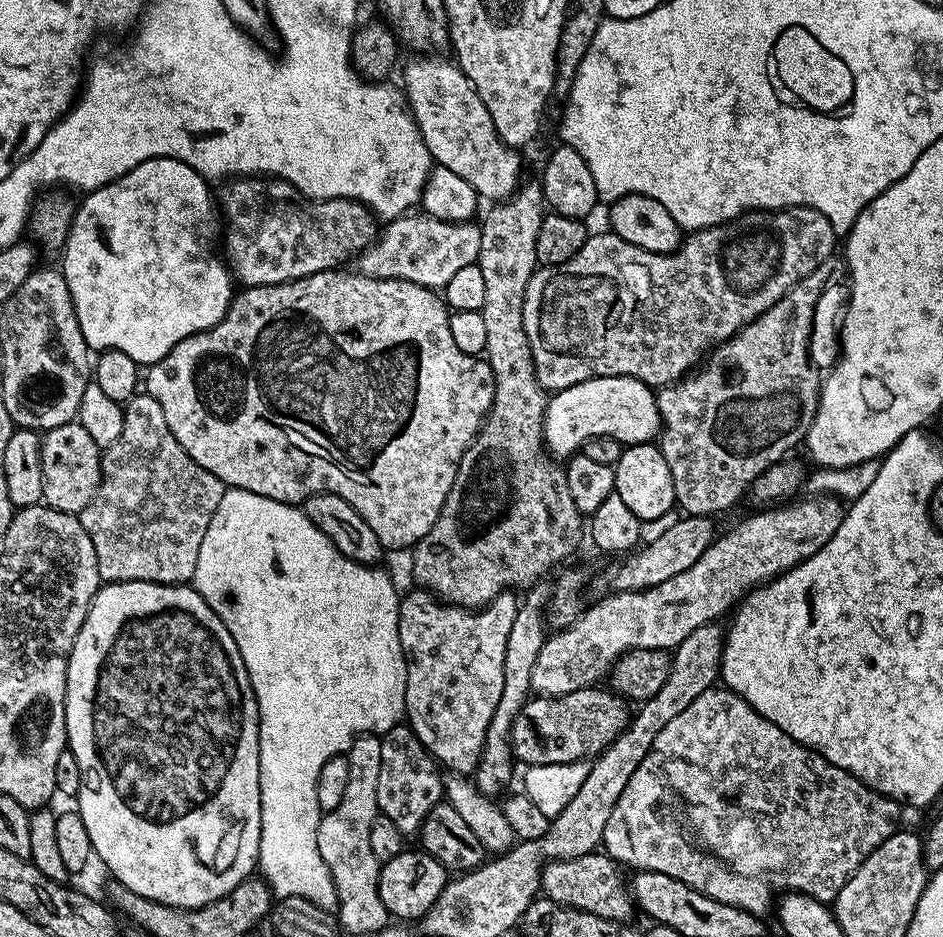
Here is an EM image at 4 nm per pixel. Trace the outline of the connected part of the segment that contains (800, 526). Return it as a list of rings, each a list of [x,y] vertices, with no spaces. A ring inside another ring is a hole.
[[[816,494],[811,498],[813,500],[797,499],[795,502],[755,511],[752,514],[754,516],[738,521],[725,536],[717,535],[694,566],[666,582],[650,585],[640,591],[613,592],[597,599],[593,608],[585,607],[573,624],[561,627],[553,636],[551,633],[545,639],[542,654],[538,654],[538,662],[534,662],[532,692],[537,696],[565,696],[574,690],[599,685],[600,679],[609,675],[612,665],[630,650],[675,650],[689,634],[698,630],[698,626],[719,621],[719,616],[724,611],[727,613],[737,598],[769,580],[776,579],[784,572],[789,572],[794,566],[810,558],[810,554],[822,550],[834,530],[838,530],[846,508],[839,499],[823,494]]]

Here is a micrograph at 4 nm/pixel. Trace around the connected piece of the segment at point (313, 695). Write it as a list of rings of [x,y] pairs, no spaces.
[[[228,488],[222,494],[222,502],[218,502],[218,510],[214,510],[214,518],[210,518],[210,526],[206,526],[206,538],[202,538],[202,546],[198,549],[198,566],[194,570],[191,583],[194,585],[196,592],[202,594],[202,598],[208,603],[210,610],[214,610],[214,614],[218,614],[218,618],[222,618],[222,622],[226,626],[226,630],[230,630],[234,642],[238,642],[238,650],[242,654],[242,662],[248,671],[250,686],[254,690],[256,701],[258,702],[258,718],[260,719],[260,729],[258,730],[258,766],[260,767],[260,859],[258,861],[258,872],[264,881],[268,883],[273,897],[276,898],[293,896],[294,898],[306,898],[310,902],[314,902],[319,908],[332,910],[337,907],[334,878],[330,874],[326,862],[322,862],[322,854],[318,854],[318,826],[320,825],[322,815],[318,806],[318,774],[322,774],[322,766],[326,766],[326,762],[330,762],[330,758],[347,754],[357,736],[386,733],[405,719],[404,703],[406,702],[406,670],[408,669],[408,663],[404,660],[402,642],[398,634],[401,593],[399,591],[396,592],[391,578],[382,569],[383,567],[380,566],[359,564],[350,558],[346,558],[346,554],[342,554],[342,550],[338,550],[338,546],[334,546],[334,542],[330,542],[330,538],[326,538],[326,534],[322,530],[318,530],[318,526],[314,526],[314,522],[299,507],[283,504],[277,500],[266,498],[262,494],[254,494],[241,488]]]

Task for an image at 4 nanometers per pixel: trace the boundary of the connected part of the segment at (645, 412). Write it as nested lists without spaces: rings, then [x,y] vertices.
[[[595,376],[586,382],[566,386],[561,392],[551,393],[544,415],[544,442],[553,457],[571,458],[581,451],[587,440],[599,436],[614,438],[622,446],[653,443],[659,437],[661,427],[656,392],[649,385],[633,376]]]

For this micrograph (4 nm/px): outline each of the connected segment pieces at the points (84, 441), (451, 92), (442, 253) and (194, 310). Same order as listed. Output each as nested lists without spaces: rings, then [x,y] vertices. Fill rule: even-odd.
[[[78,422],[47,429],[40,441],[43,503],[54,510],[79,514],[100,488],[102,450]]]
[[[420,54],[404,68],[403,95],[416,121],[428,153],[439,167],[454,170],[474,186],[477,197],[489,196],[492,202],[505,201],[522,183],[520,155],[504,144],[494,130],[490,110],[478,98],[478,90],[451,59],[435,60],[435,55]]]
[[[405,214],[387,221],[372,245],[355,257],[355,271],[379,280],[405,280],[433,290],[443,290],[446,282],[450,282],[462,266],[477,263],[482,243],[480,224],[466,220],[439,220],[423,214],[412,215],[416,214]]]
[[[163,156],[142,162],[124,176],[119,176],[118,179],[111,180],[109,184],[104,184],[101,188],[87,193],[83,197],[84,201],[79,201],[76,215],[72,218],[72,228],[68,232],[68,241],[64,243],[62,249],[62,257],[64,256],[62,271],[70,286],[70,294],[74,302],[78,326],[82,330],[82,338],[86,338],[89,349],[122,350],[122,354],[130,354],[130,358],[134,358],[136,364],[151,366],[158,363],[174,345],[182,342],[182,338],[193,336],[196,332],[207,328],[213,328],[227,314],[234,295],[234,287],[232,288],[234,277],[227,263],[217,253],[217,257],[212,253],[215,248],[217,251],[222,240],[222,216],[218,211],[214,192],[212,196],[208,184],[209,181],[190,166],[186,166],[186,162],[182,162],[178,158]]]

